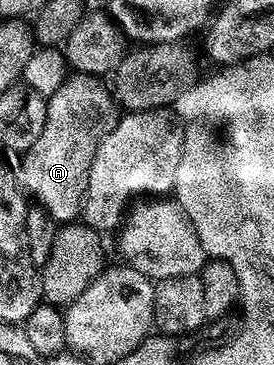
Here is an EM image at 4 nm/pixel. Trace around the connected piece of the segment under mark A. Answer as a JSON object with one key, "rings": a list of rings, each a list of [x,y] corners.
{"rings":[[[74,73],[66,78],[64,85],[48,96],[44,133],[21,156],[21,186],[38,198],[37,202],[59,225],[73,223],[81,216],[92,157],[96,157],[100,141],[112,133],[120,118],[120,107],[111,88],[102,83],[105,82],[97,75]]]}

